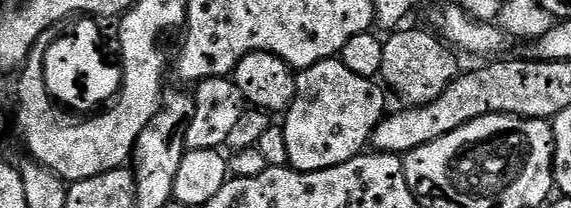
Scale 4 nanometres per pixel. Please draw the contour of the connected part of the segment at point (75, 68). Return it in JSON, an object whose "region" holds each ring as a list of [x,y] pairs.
{"region":[[[82,19],[78,22],[80,23],[75,27],[72,35],[58,39],[44,49],[45,61],[42,72],[45,77],[46,90],[53,100],[56,98],[78,111],[86,111],[82,113],[88,113],[91,112],[88,110],[100,104],[100,106],[107,104],[119,94],[122,84],[122,69],[117,58],[112,53],[111,56],[104,49],[100,31],[95,24],[97,22],[92,19]]]}

